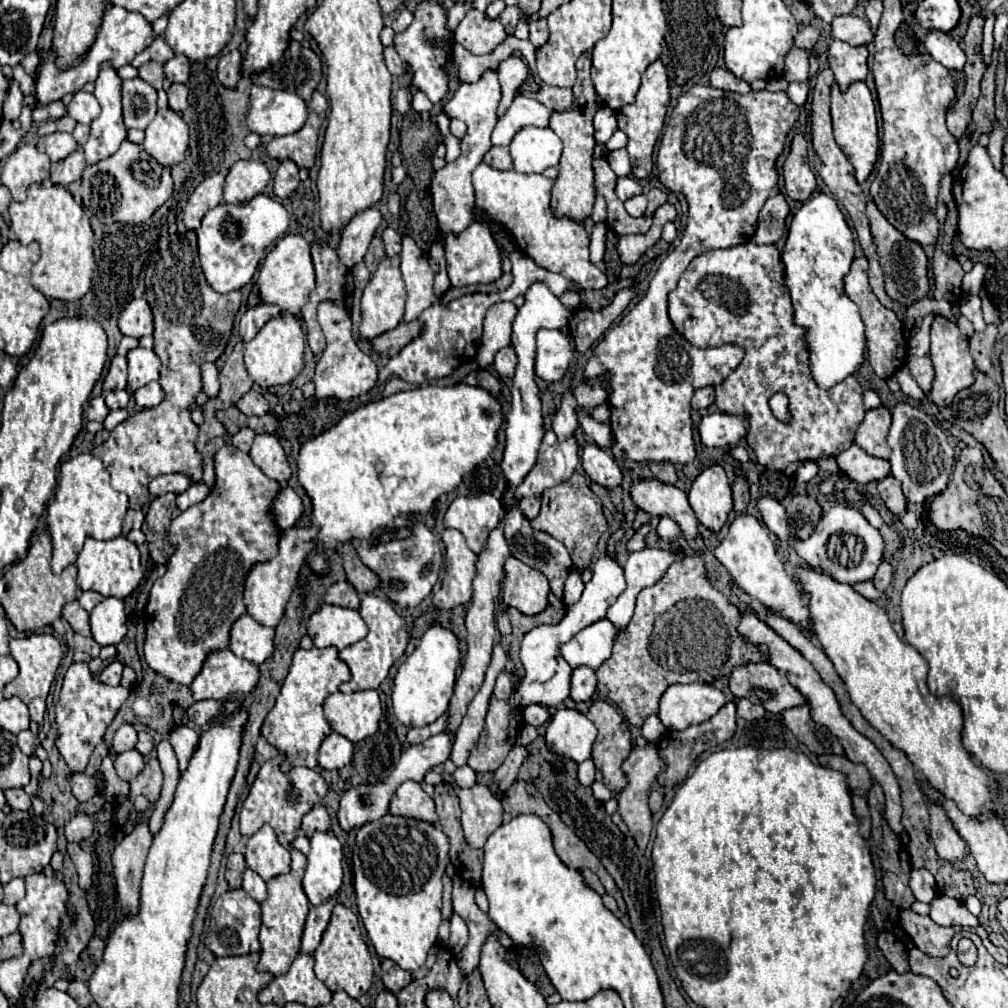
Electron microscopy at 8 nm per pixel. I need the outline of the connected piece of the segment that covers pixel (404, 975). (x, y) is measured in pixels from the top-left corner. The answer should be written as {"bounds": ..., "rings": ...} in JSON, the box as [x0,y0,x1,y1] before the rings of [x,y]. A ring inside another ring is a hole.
{"bounds":[382,959,414,993],"rings":[[[384,959],[382,961],[382,981],[384,981],[384,987],[392,993],[398,993],[402,987],[406,987],[410,981],[414,979],[414,975],[410,971],[404,971],[400,969],[394,961],[390,959]]]}

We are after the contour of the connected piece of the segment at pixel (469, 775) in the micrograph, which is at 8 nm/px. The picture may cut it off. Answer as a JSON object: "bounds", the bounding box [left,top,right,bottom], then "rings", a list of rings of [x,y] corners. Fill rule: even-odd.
{"bounds":[452,765,476,787],"rings":[[[464,765],[452,773],[452,779],[456,781],[458,787],[472,787],[476,783],[476,773],[468,765]]]}

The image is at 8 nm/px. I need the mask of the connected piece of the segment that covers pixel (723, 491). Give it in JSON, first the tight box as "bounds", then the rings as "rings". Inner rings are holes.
{"bounds":[688,465,732,531],"rings":[[[720,465],[706,467],[692,483],[688,501],[702,525],[720,531],[732,511],[732,489]]]}

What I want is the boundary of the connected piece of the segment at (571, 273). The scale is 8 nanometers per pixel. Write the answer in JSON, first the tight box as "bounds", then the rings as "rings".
{"bounds":[472,163,608,291],"rings":[[[480,163],[472,175],[476,189],[476,207],[488,211],[510,235],[516,251],[532,257],[540,267],[560,273],[572,281],[580,291],[602,289],[608,283],[606,273],[602,273],[588,259],[588,233],[580,221],[570,221],[566,217],[554,217],[550,209],[550,189],[552,179],[538,173],[516,173],[498,171],[486,163]]]}

